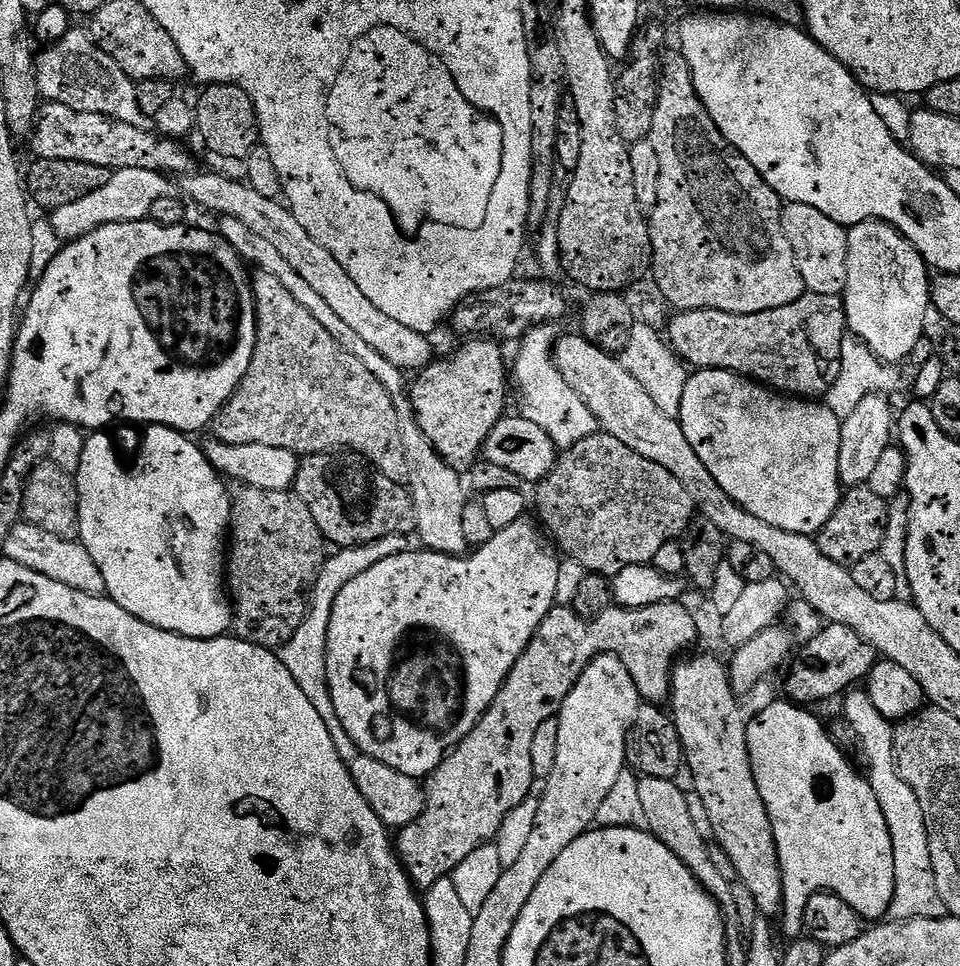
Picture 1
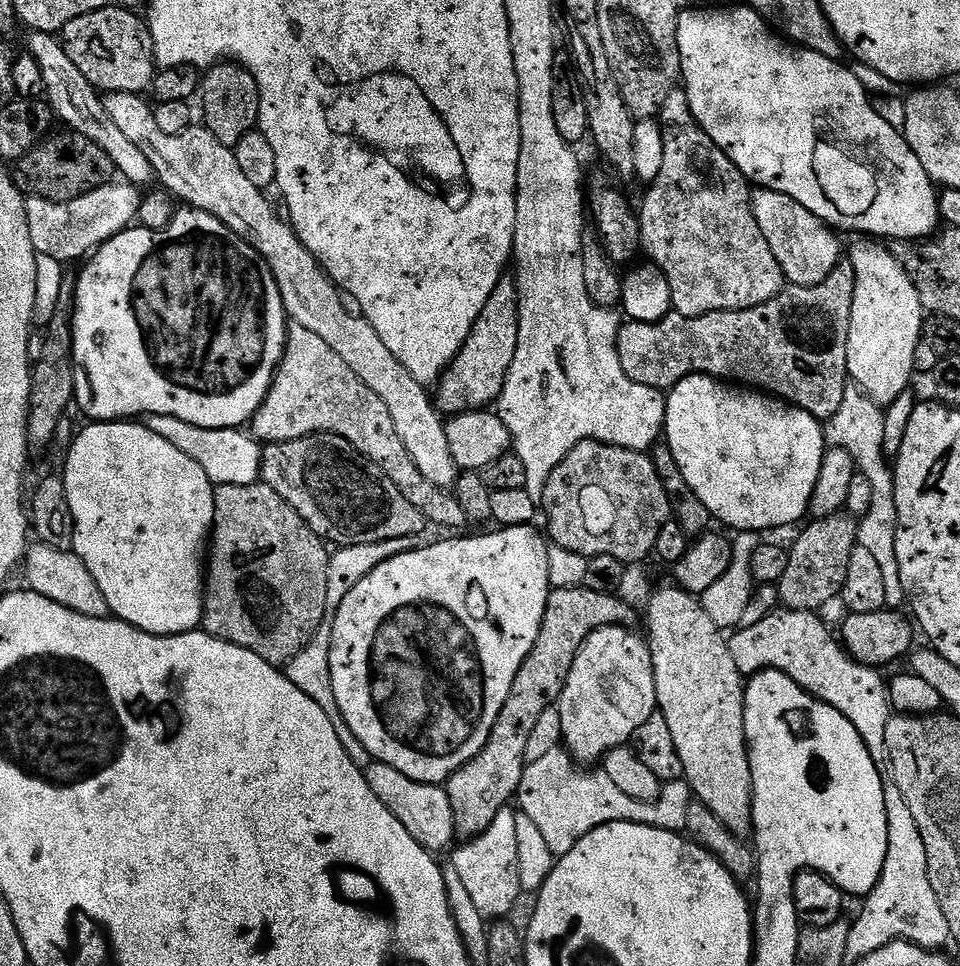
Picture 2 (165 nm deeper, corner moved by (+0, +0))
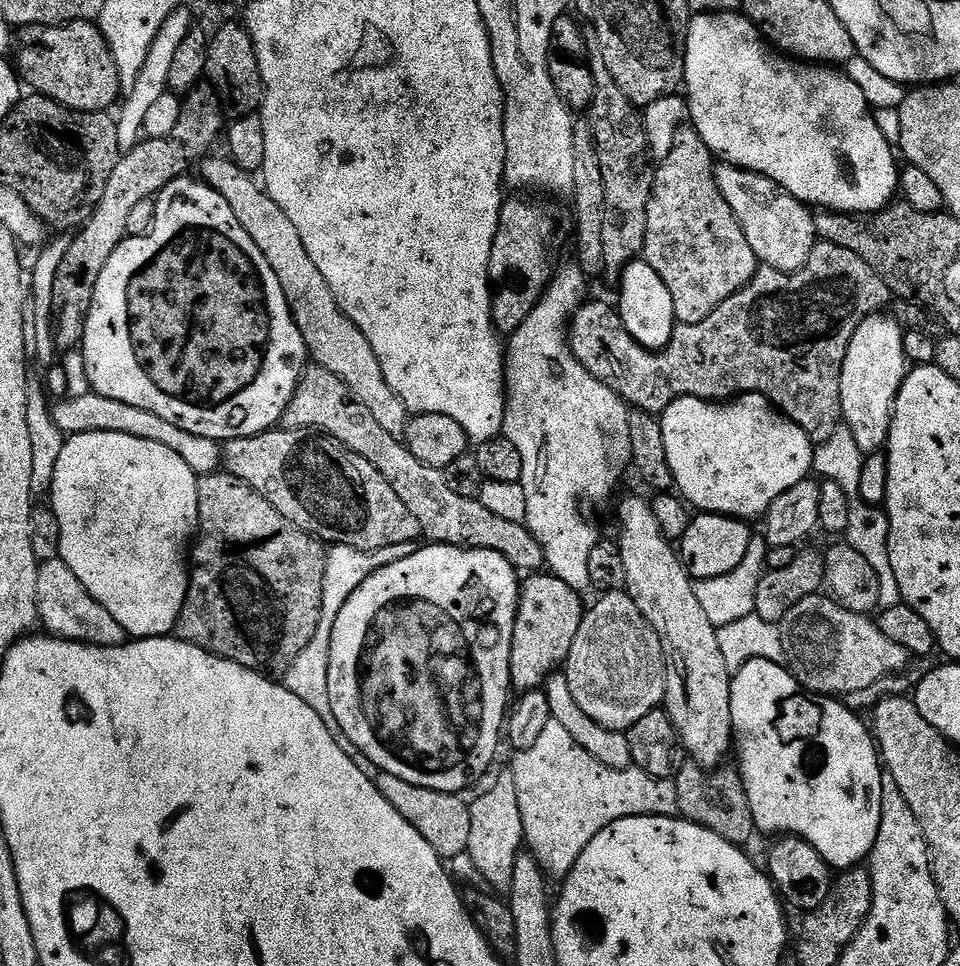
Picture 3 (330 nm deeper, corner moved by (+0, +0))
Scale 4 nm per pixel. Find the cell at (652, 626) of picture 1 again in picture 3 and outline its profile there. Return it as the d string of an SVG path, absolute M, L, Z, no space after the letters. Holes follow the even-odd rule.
M532 574L523 581L510 650L510 678L517 693L543 689L548 677L568 661L586 611L580 600L581 593L551 574Z

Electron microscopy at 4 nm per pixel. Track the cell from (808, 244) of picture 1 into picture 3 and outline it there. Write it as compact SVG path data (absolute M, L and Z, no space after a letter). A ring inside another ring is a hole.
M717 163L716 181L718 190L722 190L722 198L730 202L730 210L734 210L734 218L738 218L742 234L746 234L746 242L750 242L750 250L754 250L756 259L761 265L776 268L779 272L796 272L802 266L806 266L810 254L818 243L816 216L808 213L811 212L809 205L801 204L781 184L775 184L770 178L740 168L736 164Z

